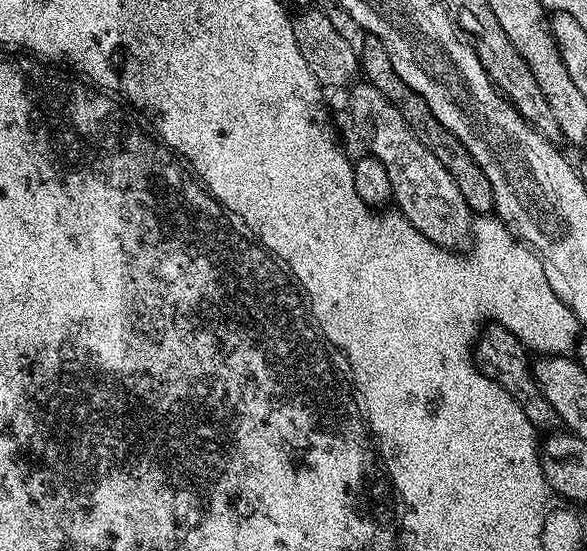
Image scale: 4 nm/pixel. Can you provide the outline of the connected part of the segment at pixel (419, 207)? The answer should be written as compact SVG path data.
M366 79L350 86L351 121L357 132L363 136L368 145L370 156L381 159L385 171L389 171L393 205L413 228L421 231L432 245L443 249L463 251L471 241L471 222L473 214L465 203L453 175L441 167L437 155L417 139L417 135L401 119L401 111L377 87L370 85Z

